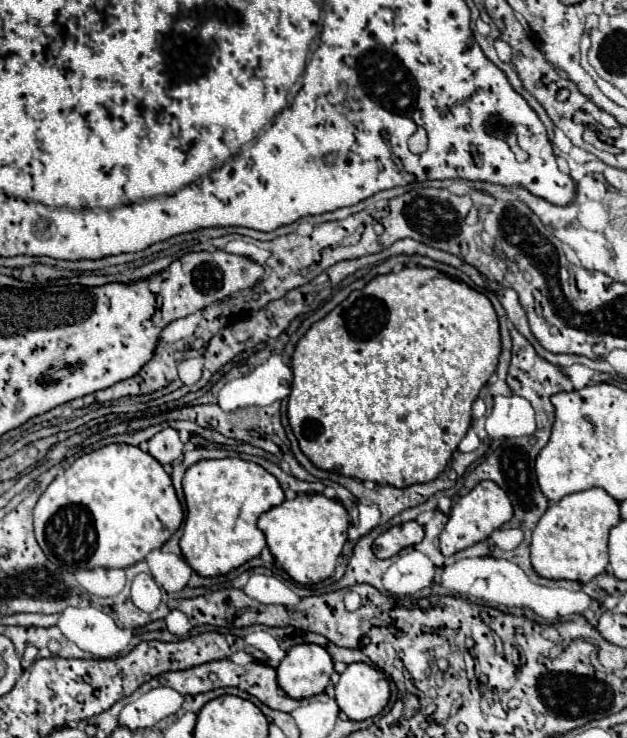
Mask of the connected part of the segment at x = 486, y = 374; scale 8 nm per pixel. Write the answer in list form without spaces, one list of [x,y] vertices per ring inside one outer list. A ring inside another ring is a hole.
[[[412,266],[400,272],[388,272],[374,276],[362,290],[354,290],[342,304],[338,304],[326,318],[310,326],[310,330],[300,338],[292,356],[292,392],[288,400],[288,420],[298,438],[302,452],[314,462],[314,466],[330,472],[338,472],[356,480],[372,480],[376,484],[390,484],[396,488],[406,488],[412,484],[422,484],[434,480],[450,462],[454,450],[470,428],[472,404],[478,398],[482,386],[496,372],[496,362],[500,358],[500,326],[498,316],[482,292],[470,288],[466,282],[454,280],[436,268]]]

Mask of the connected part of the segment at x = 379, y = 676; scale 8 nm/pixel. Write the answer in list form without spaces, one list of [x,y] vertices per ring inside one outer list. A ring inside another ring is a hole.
[[[364,662],[348,664],[336,682],[336,702],[350,720],[366,720],[384,710],[390,700],[390,682],[384,672]]]

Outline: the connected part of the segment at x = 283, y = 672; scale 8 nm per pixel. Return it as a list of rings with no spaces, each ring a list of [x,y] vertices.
[[[318,644],[292,646],[286,658],[276,668],[280,688],[296,700],[324,692],[334,674],[330,654]]]

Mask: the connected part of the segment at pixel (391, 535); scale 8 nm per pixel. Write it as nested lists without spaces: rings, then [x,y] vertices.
[[[410,520],[406,524],[400,524],[400,526],[394,526],[394,528],[382,532],[374,540],[372,550],[378,558],[392,558],[400,550],[418,544],[422,538],[424,538],[424,528],[416,520]]]

